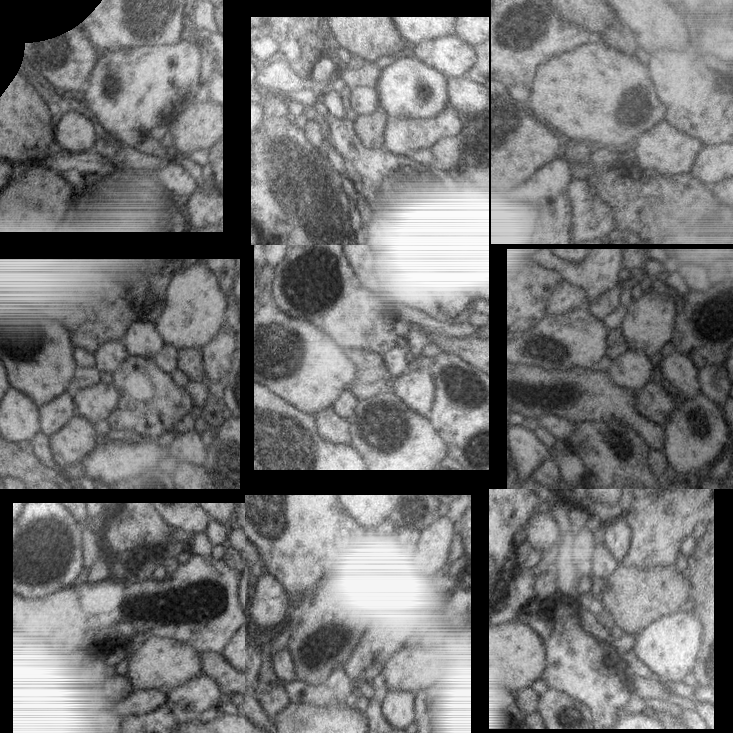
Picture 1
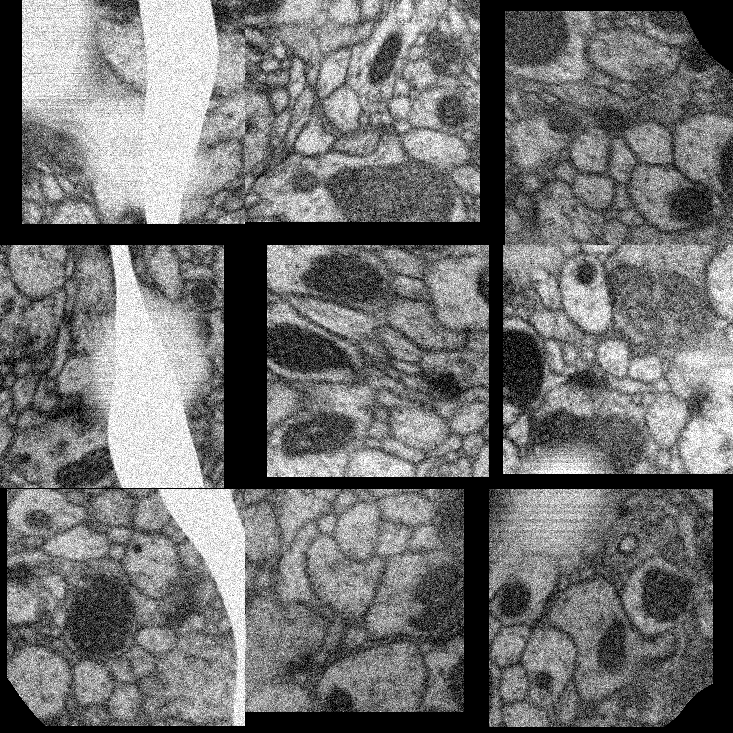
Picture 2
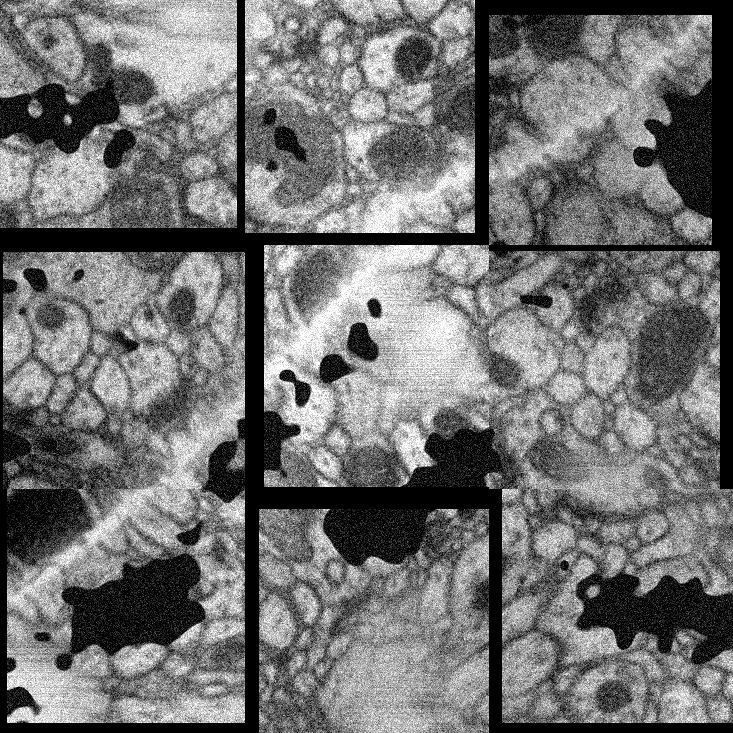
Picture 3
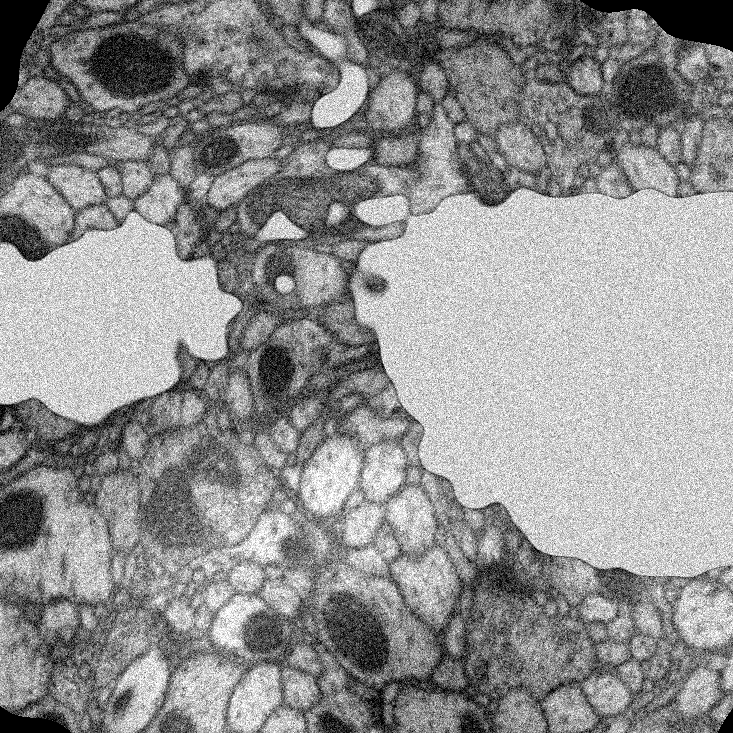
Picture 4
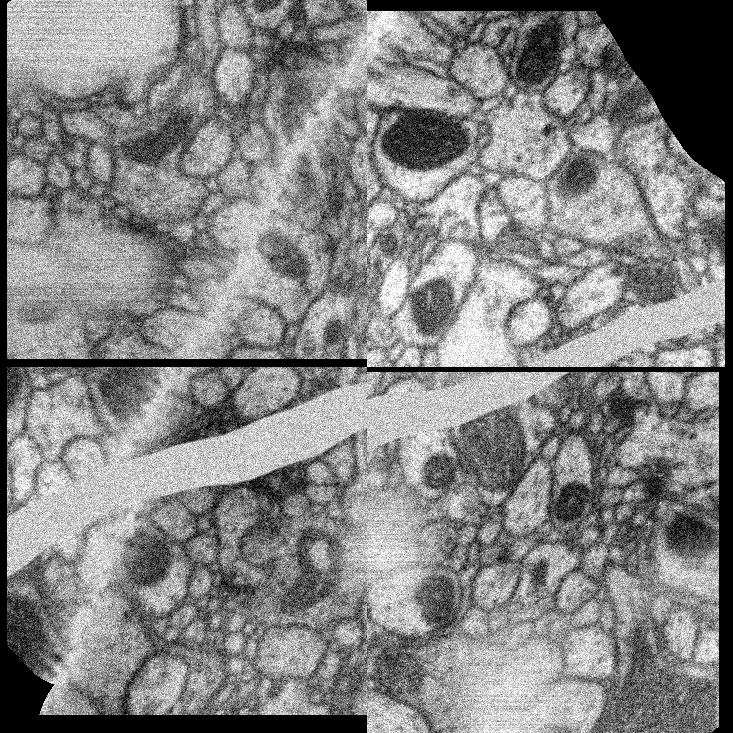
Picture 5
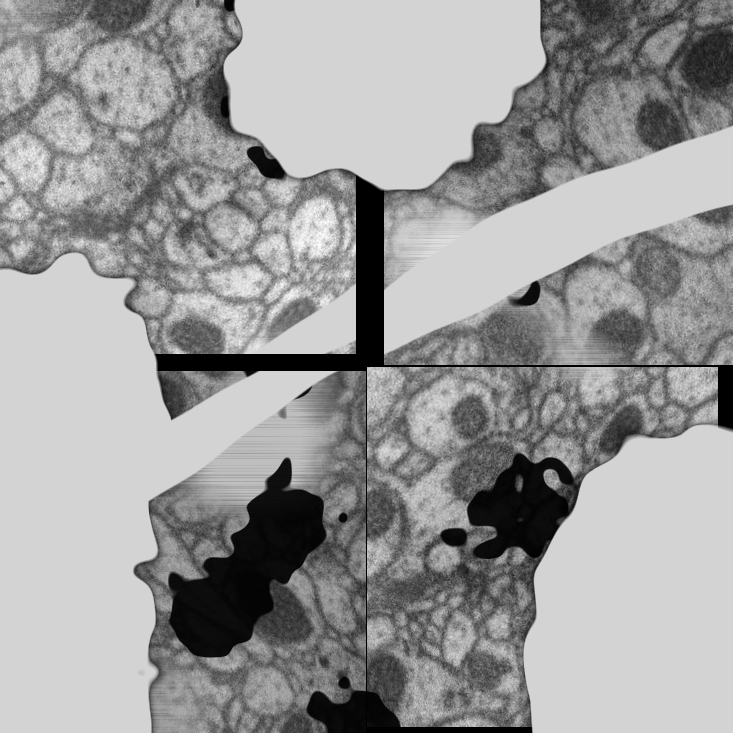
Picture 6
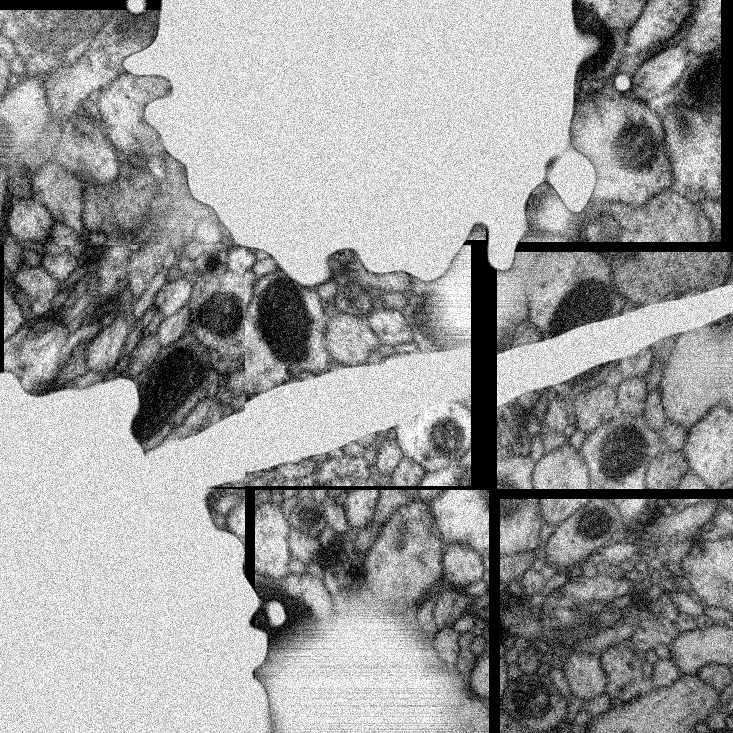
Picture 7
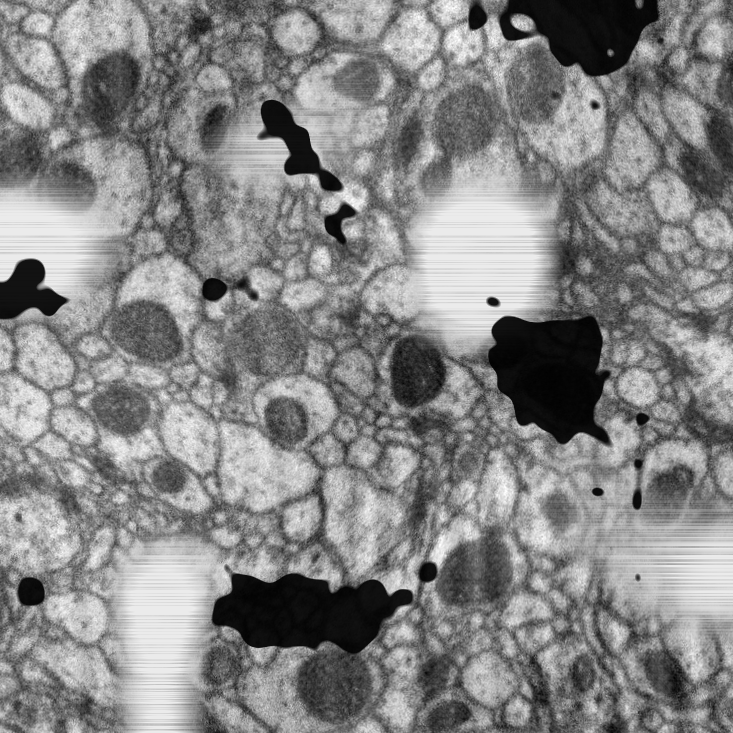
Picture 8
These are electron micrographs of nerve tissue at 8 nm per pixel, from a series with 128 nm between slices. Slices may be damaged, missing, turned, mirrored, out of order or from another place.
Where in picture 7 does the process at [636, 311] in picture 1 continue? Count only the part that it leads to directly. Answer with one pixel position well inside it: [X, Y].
[107, 346]

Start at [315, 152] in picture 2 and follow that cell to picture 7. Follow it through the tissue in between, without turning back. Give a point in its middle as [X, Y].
[462, 565]

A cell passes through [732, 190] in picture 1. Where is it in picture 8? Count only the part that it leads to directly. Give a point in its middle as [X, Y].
[712, 230]

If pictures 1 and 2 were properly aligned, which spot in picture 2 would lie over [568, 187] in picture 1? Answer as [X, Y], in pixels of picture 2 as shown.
[333, 609]

